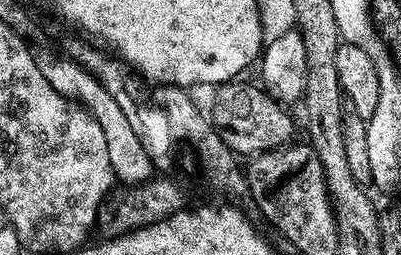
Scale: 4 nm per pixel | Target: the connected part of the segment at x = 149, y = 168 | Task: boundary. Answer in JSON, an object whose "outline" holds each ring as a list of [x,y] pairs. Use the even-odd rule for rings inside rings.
{"outline":[[[38,51],[36,58],[39,70],[43,74],[43,78],[47,78],[47,82],[51,82],[51,86],[55,86],[55,90],[59,94],[63,94],[69,100],[76,100],[82,108],[89,111],[95,118],[95,122],[99,122],[99,127],[103,130],[103,138],[107,138],[107,154],[111,157],[114,177],[120,183],[122,180],[122,185],[125,186],[142,185],[154,179],[155,169],[152,160],[143,150],[143,144],[139,142],[138,135],[127,122],[127,116],[123,114],[122,107],[111,98],[111,95],[107,94],[107,90],[87,69],[64,55],[57,52],[56,54]]]}

